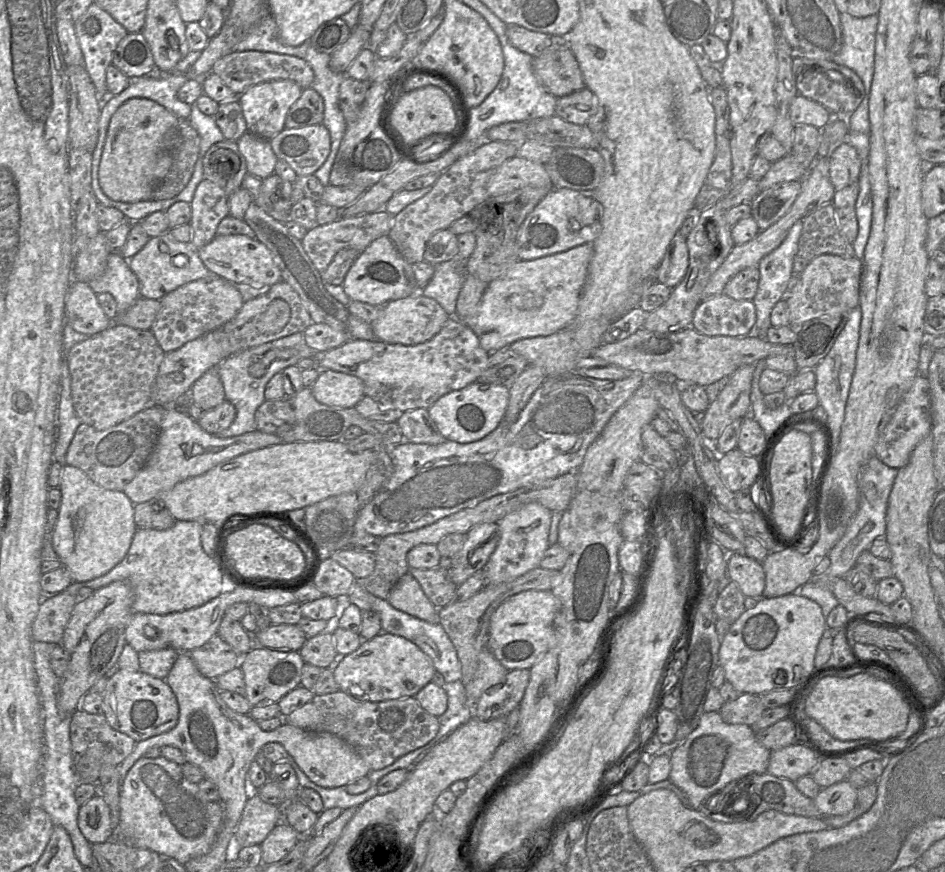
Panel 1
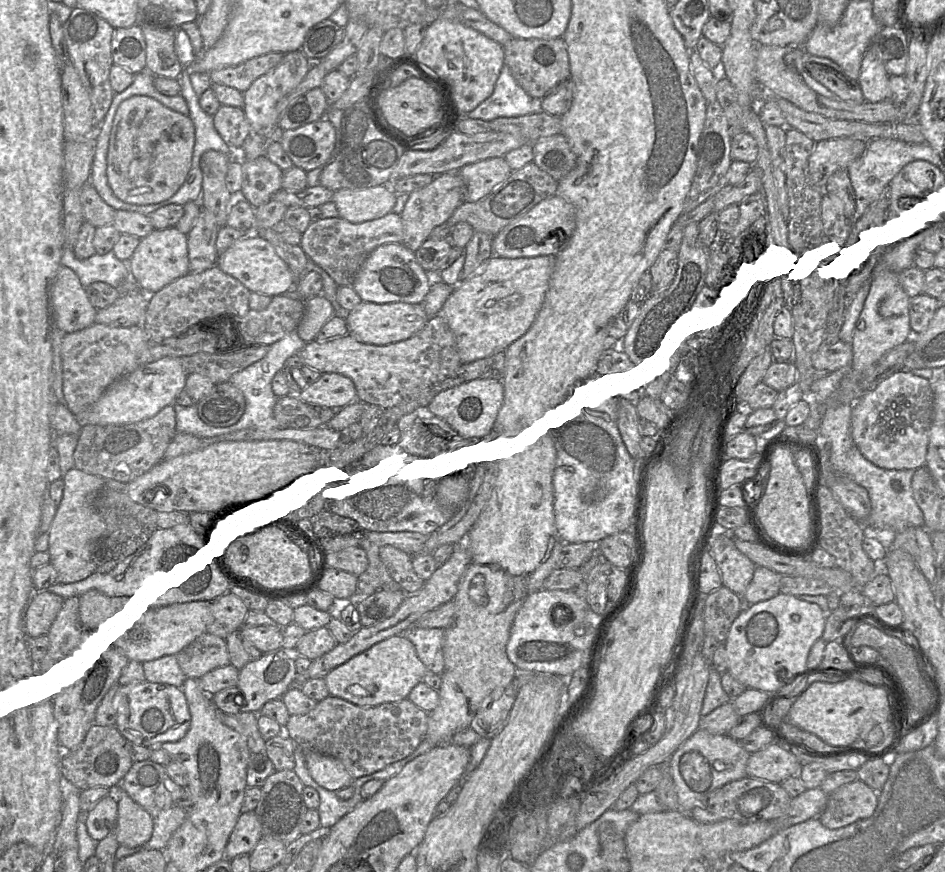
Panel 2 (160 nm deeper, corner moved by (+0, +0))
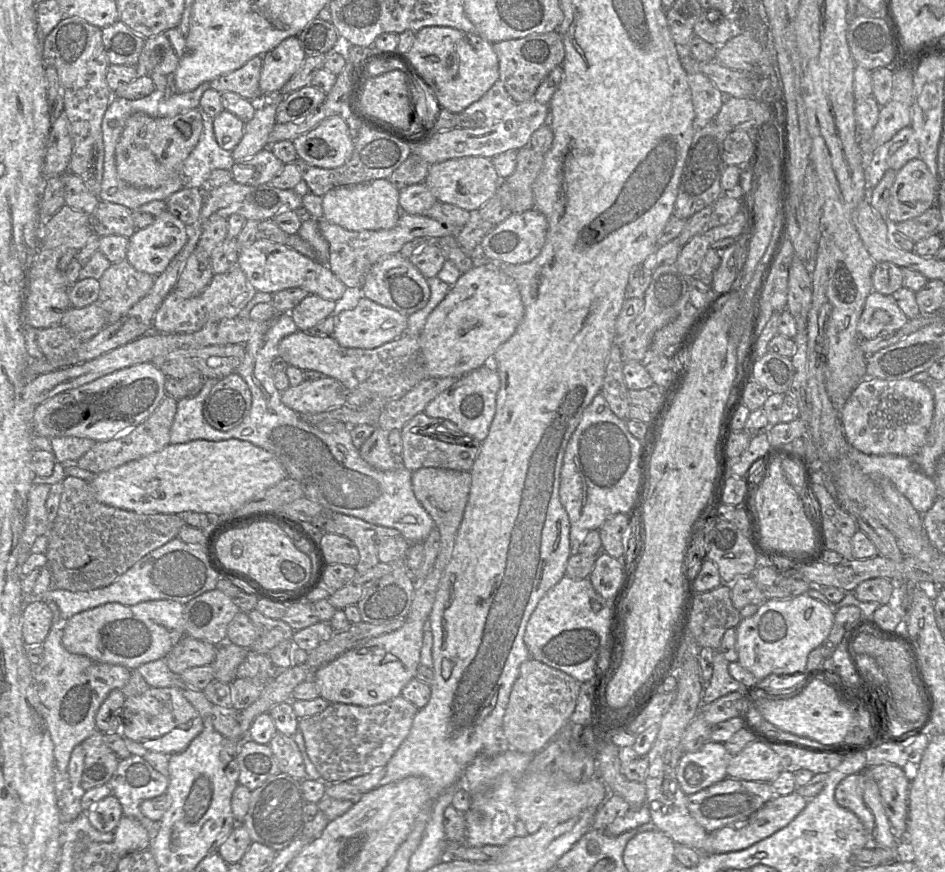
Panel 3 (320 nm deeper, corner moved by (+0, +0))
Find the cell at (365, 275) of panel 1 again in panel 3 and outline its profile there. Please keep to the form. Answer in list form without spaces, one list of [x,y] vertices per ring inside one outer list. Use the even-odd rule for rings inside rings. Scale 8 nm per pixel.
[[[399,252],[382,256],[366,274],[361,289],[364,297],[406,316],[424,308],[430,298],[427,278]]]

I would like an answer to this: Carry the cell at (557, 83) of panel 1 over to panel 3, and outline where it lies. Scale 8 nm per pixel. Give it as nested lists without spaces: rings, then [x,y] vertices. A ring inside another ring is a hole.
[[[557,31],[531,34],[492,45],[498,58],[499,81],[515,103],[533,99],[540,83],[555,67],[562,65],[565,56],[564,46]]]

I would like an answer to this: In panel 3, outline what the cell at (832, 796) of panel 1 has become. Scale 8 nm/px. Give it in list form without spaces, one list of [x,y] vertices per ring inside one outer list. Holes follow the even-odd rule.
[[[796,791],[789,795],[776,795],[745,823],[725,826],[710,833],[711,853],[719,854],[746,849],[787,826],[807,805],[808,800]]]

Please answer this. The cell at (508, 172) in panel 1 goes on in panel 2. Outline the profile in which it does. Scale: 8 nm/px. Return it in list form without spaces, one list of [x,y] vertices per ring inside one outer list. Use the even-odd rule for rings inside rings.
[[[494,157],[463,166],[458,173],[465,182],[465,201],[475,202],[487,196],[505,181],[512,169],[504,157]]]

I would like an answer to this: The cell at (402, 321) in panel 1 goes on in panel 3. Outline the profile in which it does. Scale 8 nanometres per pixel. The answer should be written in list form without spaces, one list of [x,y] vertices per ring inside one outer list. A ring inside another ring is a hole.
[[[363,296],[355,308],[335,316],[332,337],[346,348],[374,349],[402,336],[406,333],[407,325],[408,316]]]

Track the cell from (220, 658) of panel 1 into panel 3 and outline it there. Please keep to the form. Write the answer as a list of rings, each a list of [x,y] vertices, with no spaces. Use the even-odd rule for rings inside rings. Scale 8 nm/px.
[[[184,635],[166,655],[165,661],[171,672],[180,675],[188,668],[210,665],[215,659],[216,652],[217,646]]]

